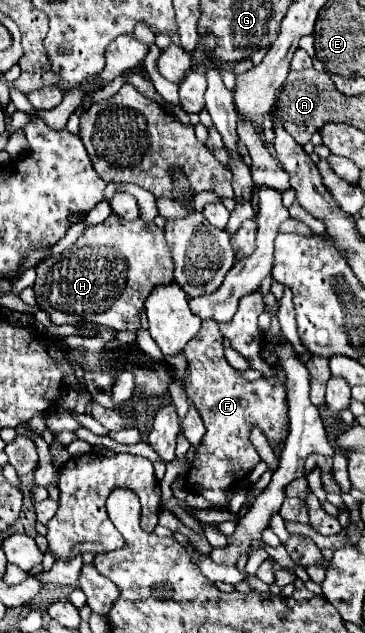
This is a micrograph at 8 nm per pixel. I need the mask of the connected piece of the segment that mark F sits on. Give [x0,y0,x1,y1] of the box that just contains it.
[185,320,287,506]

